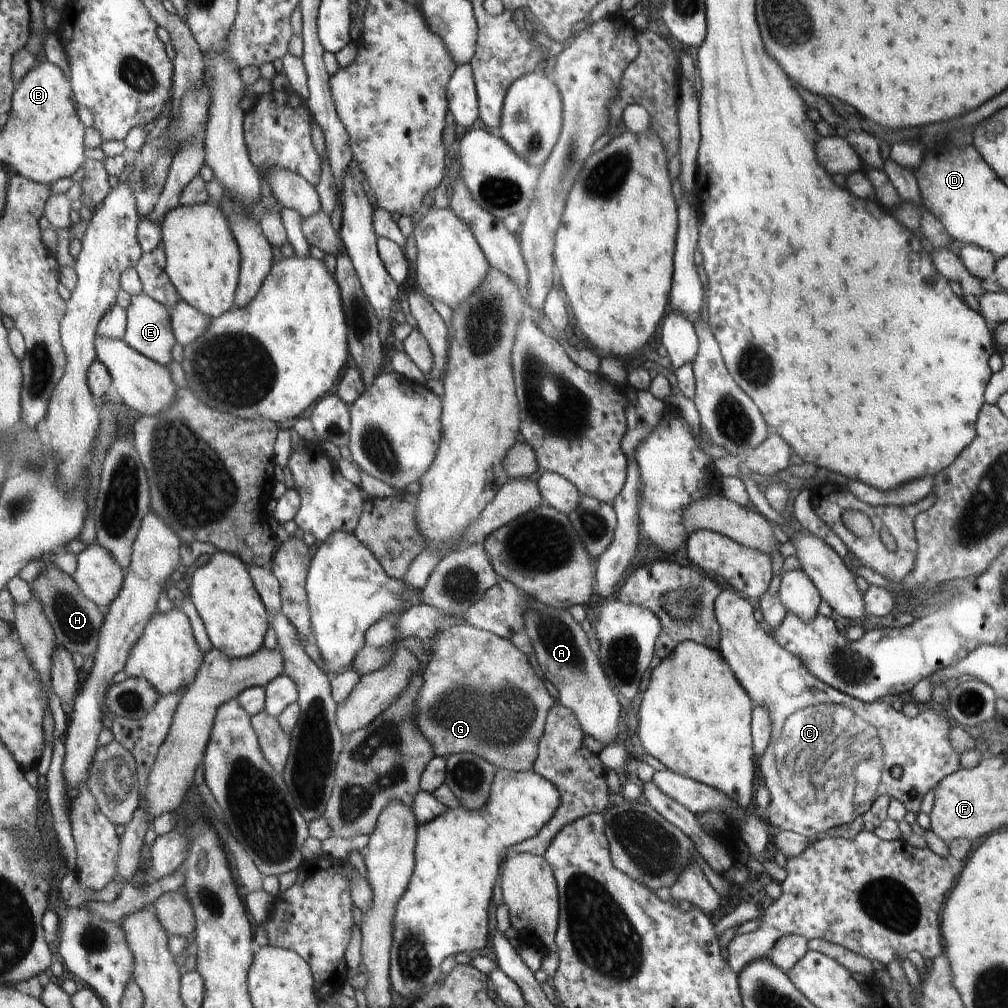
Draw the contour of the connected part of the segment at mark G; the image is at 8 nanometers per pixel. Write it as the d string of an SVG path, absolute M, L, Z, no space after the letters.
M454 625L434 636L429 659L428 665L422 670L421 677L423 678L423 685L419 688L417 694L415 702L417 715L413 720L423 737L431 743L434 756L448 758L456 753L474 753L498 769L508 769L509 771L516 772L533 769L538 754L539 740L544 734L544 722L546 722L548 713L552 706L557 703L557 700L554 692L552 690L546 690L546 684L534 674L534 670L530 668L530 664L526 660L526 654L522 654L520 648L515 646L515 643L494 634L492 631L477 629L470 625Z

